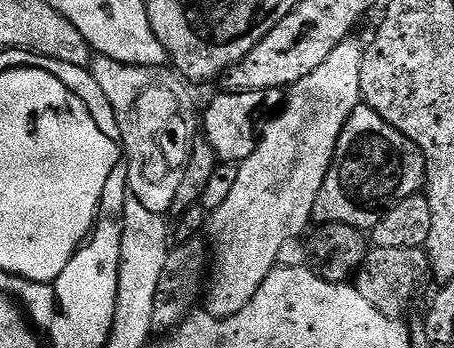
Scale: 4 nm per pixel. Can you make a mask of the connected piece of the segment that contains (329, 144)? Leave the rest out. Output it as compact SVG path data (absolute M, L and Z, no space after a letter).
M355 38L345 39L321 66L317 66L317 70L313 70L313 74L290 85L286 93L287 109L264 132L262 129L253 154L249 154L249 158L238 165L237 182L229 198L206 217L205 240L209 245L210 264L201 304L210 316L224 320L241 314L241 310L253 302L253 294L261 290L261 282L265 282L271 269L276 267L281 245L289 242L289 238L302 237L308 231L307 224L312 223L313 202L317 202L317 194L329 174L341 130L353 110L361 104L361 62L364 51L364 45L359 45Z

